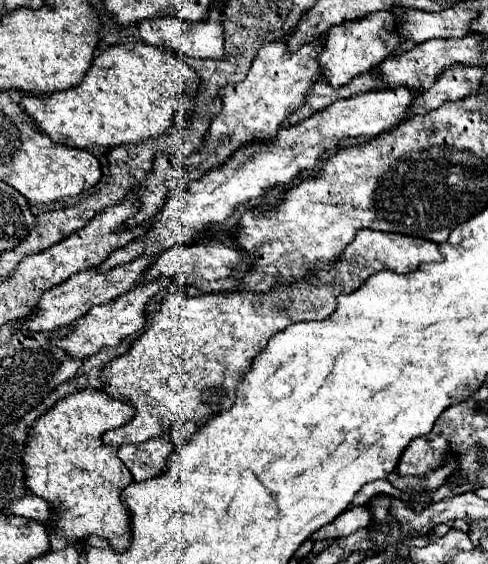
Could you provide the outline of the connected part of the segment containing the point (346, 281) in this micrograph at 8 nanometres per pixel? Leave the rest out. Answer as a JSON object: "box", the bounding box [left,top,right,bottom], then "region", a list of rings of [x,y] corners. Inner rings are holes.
{"box":[100,229,442,445],"region":[[[360,229],[356,233],[356,239],[342,251],[340,259],[332,263],[330,269],[322,269],[314,273],[308,279],[294,281],[286,289],[276,289],[268,293],[202,293],[198,297],[186,297],[184,293],[172,293],[168,295],[158,311],[150,317],[150,325],[144,331],[144,355],[136,355],[132,349],[104,365],[100,379],[104,381],[104,391],[110,397],[116,397],[116,365],[144,365],[144,391],[138,387],[140,377],[132,377],[128,381],[126,401],[136,409],[134,419],[124,425],[124,431],[106,431],[104,433],[104,445],[124,445],[124,443],[144,443],[154,437],[160,437],[162,433],[170,431],[172,425],[180,425],[186,421],[206,421],[212,415],[218,415],[220,411],[228,411],[236,399],[236,383],[240,383],[240,375],[248,371],[248,363],[264,347],[268,345],[268,339],[276,335],[278,331],[284,331],[288,325],[296,321],[310,321],[310,319],[326,319],[334,309],[338,307],[336,297],[348,295],[356,291],[370,275],[378,271],[394,271],[400,275],[412,273],[418,269],[422,261],[440,261],[442,255],[438,251],[436,243],[430,243],[426,239],[406,237],[398,233],[384,233],[384,231],[372,231],[372,229]]]}

